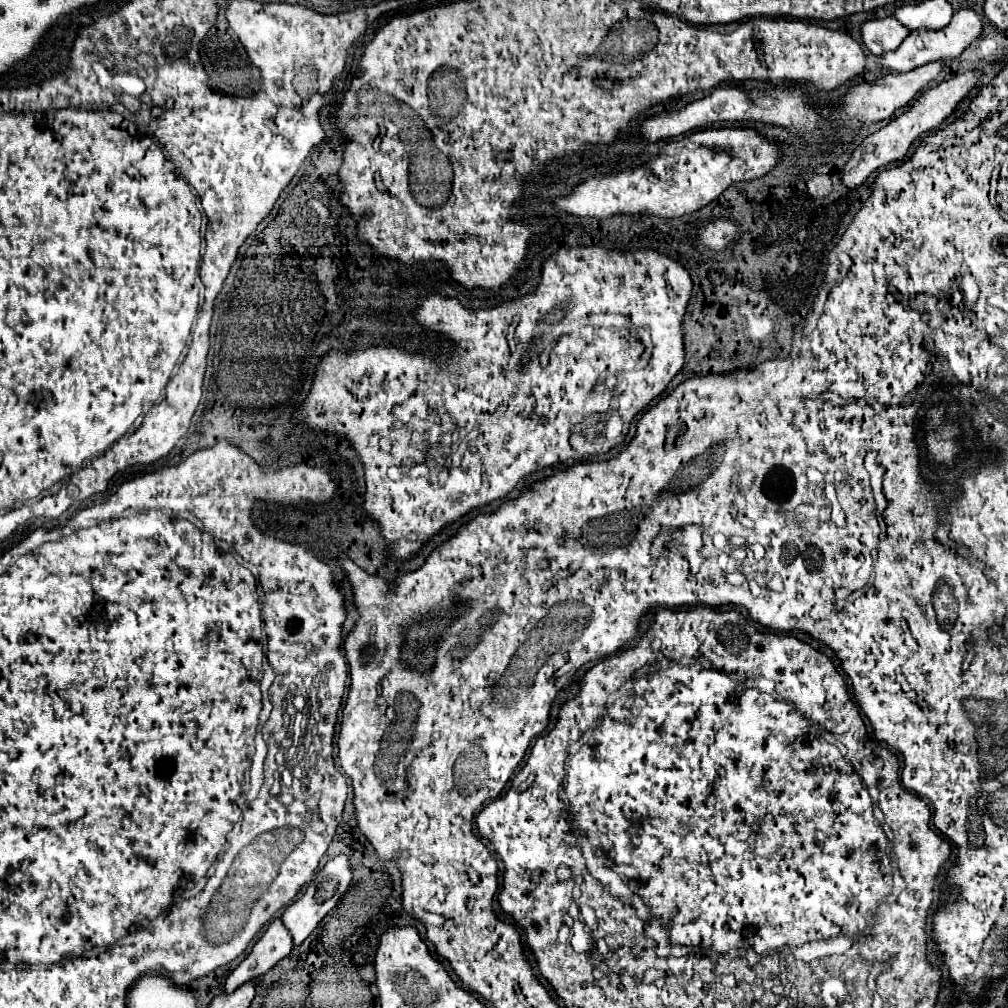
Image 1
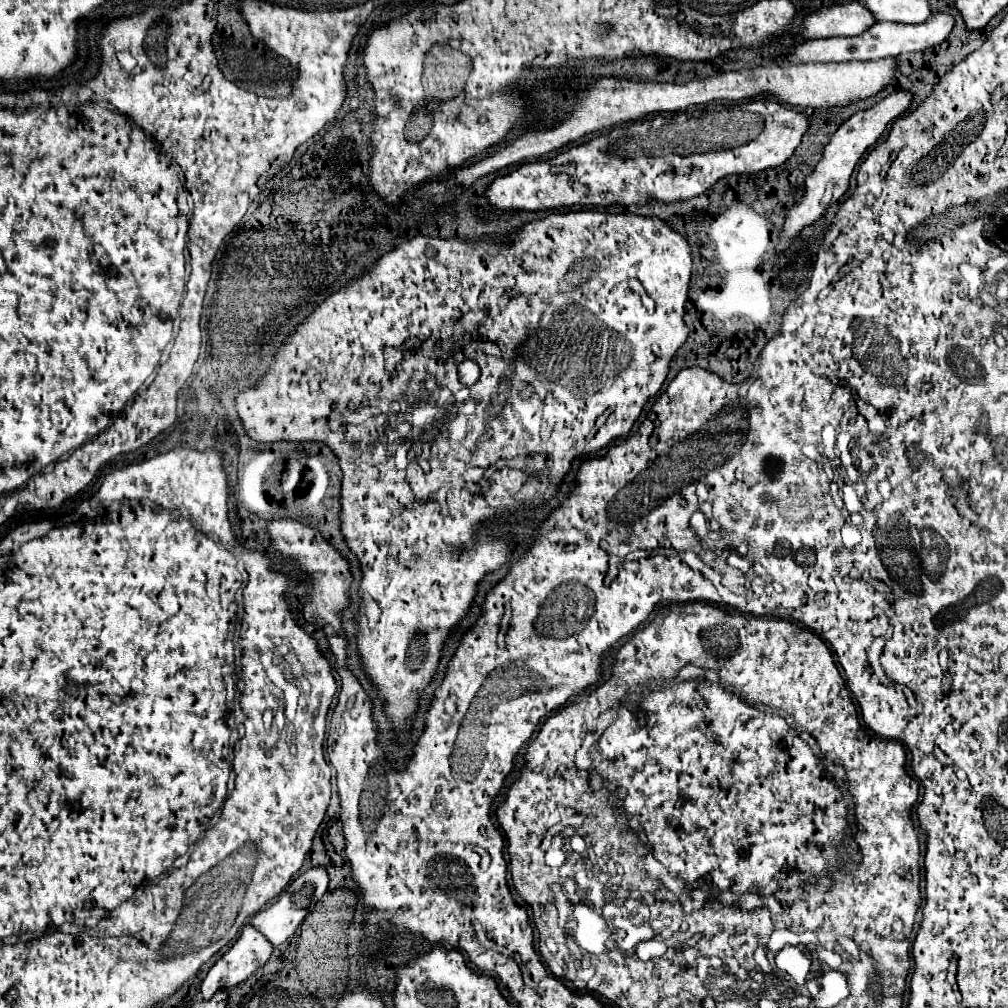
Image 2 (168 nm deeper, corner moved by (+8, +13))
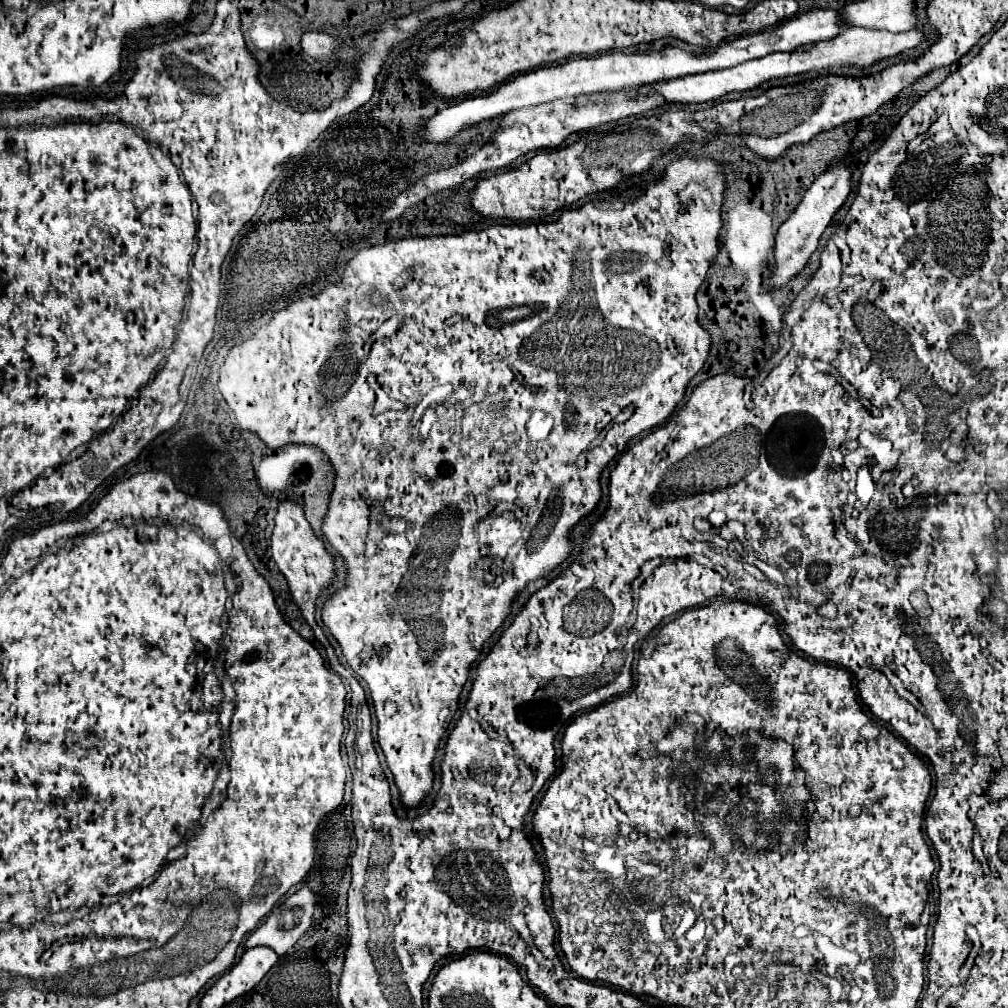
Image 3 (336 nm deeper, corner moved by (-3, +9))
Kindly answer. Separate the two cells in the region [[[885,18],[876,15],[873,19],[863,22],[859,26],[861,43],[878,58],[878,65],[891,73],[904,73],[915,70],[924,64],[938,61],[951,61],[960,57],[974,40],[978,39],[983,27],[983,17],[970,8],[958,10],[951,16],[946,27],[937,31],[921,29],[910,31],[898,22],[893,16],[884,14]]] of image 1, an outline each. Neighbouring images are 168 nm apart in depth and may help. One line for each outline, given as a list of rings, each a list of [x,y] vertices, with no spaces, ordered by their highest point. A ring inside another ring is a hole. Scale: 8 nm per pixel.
[[[970,8],[958,10],[951,16],[951,21],[946,27],[937,31],[930,31],[921,29],[918,31],[911,31],[902,44],[898,48],[884,52],[878,58],[878,65],[883,69],[889,70],[891,73],[904,73],[915,70],[924,64],[938,61],[951,61],[960,57],[965,49],[968,49],[974,40],[978,39],[983,27],[983,17],[978,15],[975,10]]]
[[[884,14],[885,18],[876,15],[873,19],[859,26],[861,43],[871,54],[880,57],[884,52],[898,48],[902,40],[910,34],[910,30],[902,27],[893,16]]]

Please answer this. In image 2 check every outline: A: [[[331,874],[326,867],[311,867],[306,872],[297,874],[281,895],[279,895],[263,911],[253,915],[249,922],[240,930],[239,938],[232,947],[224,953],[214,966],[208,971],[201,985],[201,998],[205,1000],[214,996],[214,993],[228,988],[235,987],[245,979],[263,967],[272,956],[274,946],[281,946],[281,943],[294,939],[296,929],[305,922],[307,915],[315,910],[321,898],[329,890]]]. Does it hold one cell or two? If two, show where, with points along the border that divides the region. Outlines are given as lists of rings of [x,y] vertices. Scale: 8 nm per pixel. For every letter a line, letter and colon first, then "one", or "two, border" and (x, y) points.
A: two, border (248, 922), (257, 928), (273, 946)

